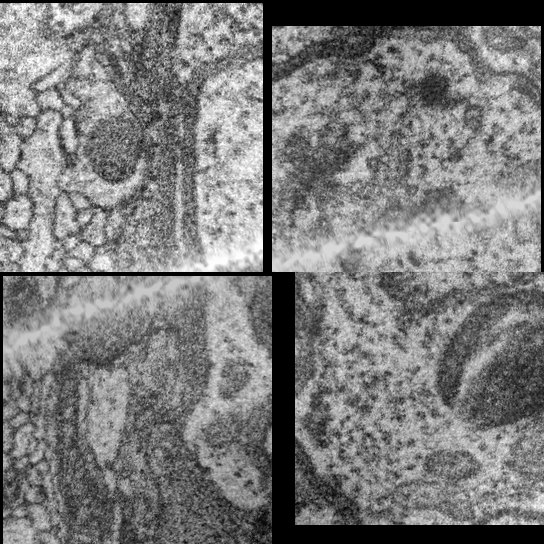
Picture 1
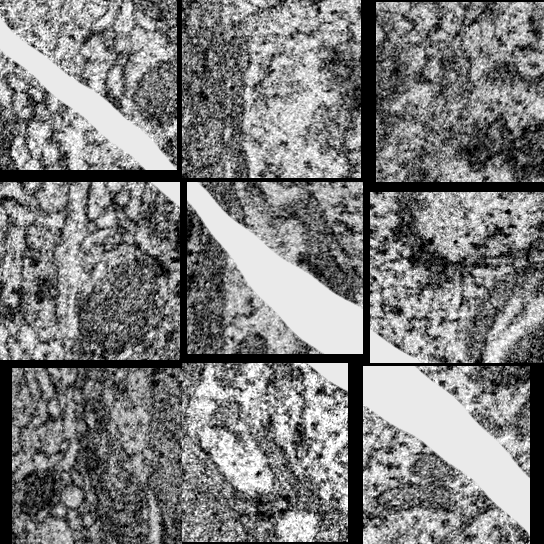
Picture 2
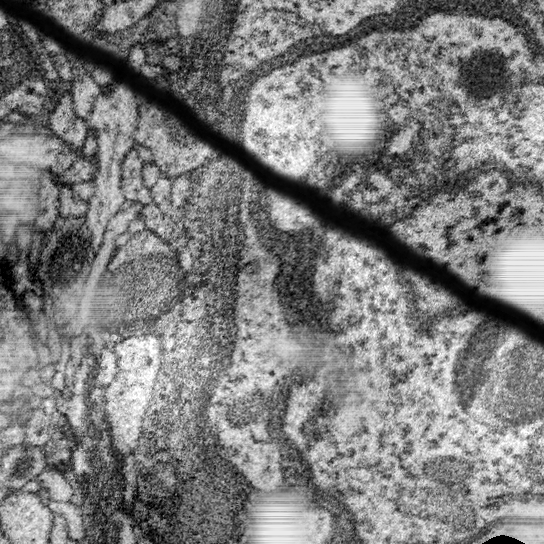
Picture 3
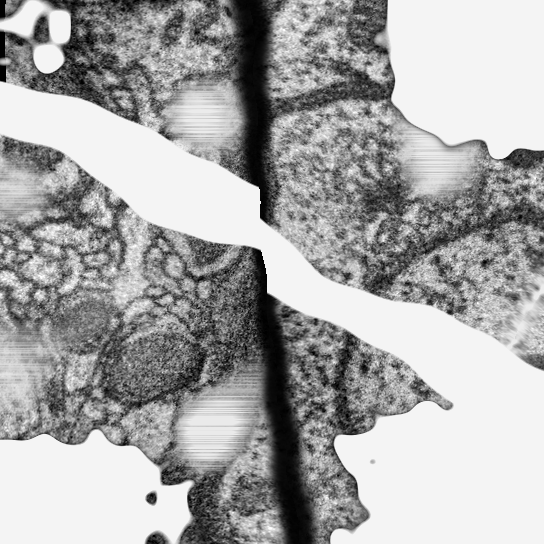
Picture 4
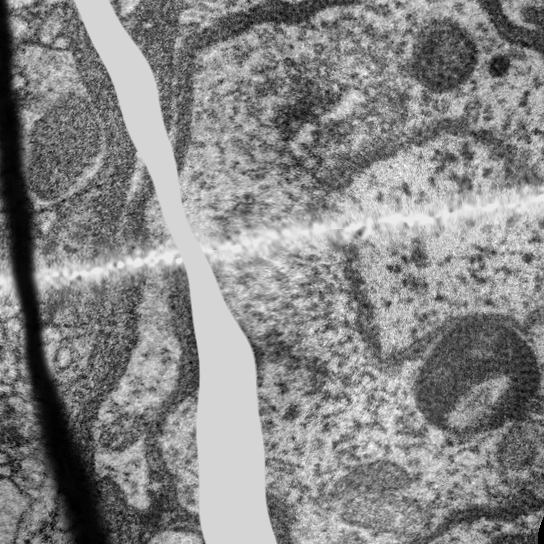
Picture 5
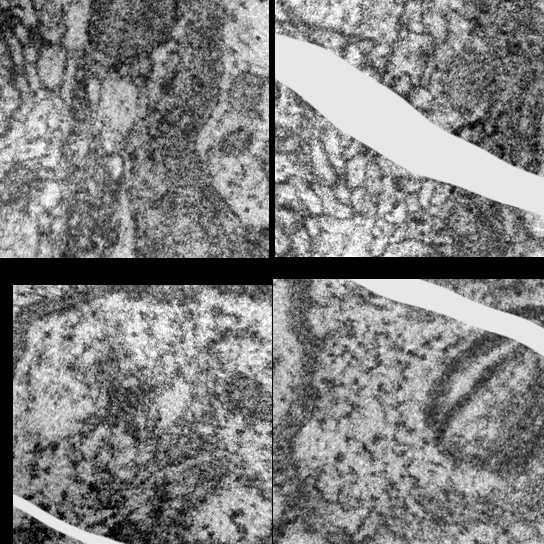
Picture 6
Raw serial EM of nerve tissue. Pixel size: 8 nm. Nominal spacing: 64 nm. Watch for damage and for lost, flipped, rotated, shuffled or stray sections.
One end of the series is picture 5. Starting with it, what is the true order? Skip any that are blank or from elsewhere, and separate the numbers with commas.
5, 4, 3, 1, 2, 6

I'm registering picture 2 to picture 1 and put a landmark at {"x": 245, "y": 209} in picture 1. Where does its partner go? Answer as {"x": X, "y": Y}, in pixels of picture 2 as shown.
{"x": 296, "y": 156}

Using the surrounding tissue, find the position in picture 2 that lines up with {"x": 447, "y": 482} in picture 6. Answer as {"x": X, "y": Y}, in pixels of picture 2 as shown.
{"x": 473, "y": 404}

